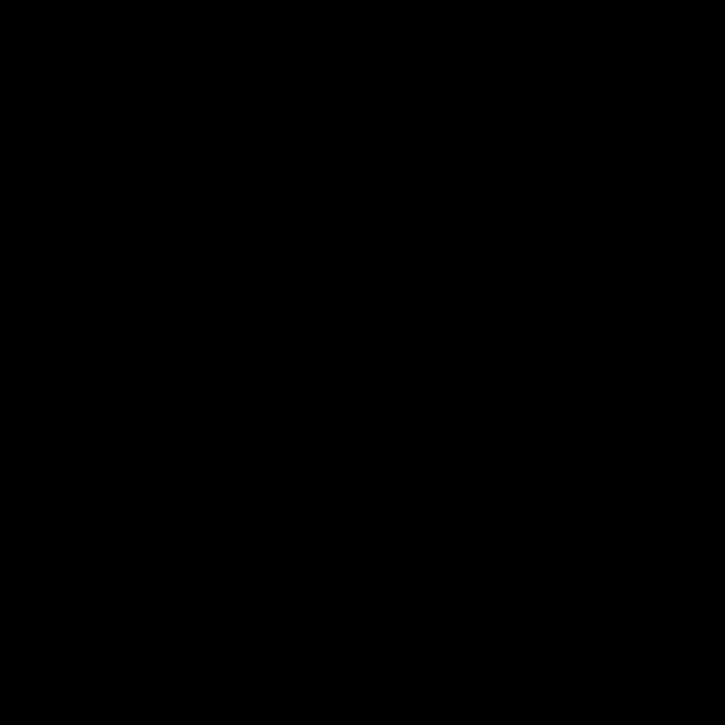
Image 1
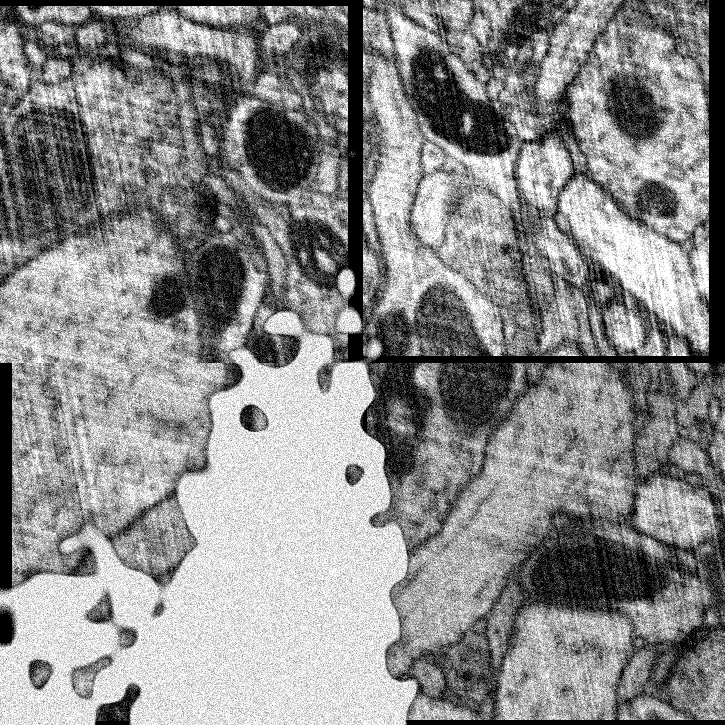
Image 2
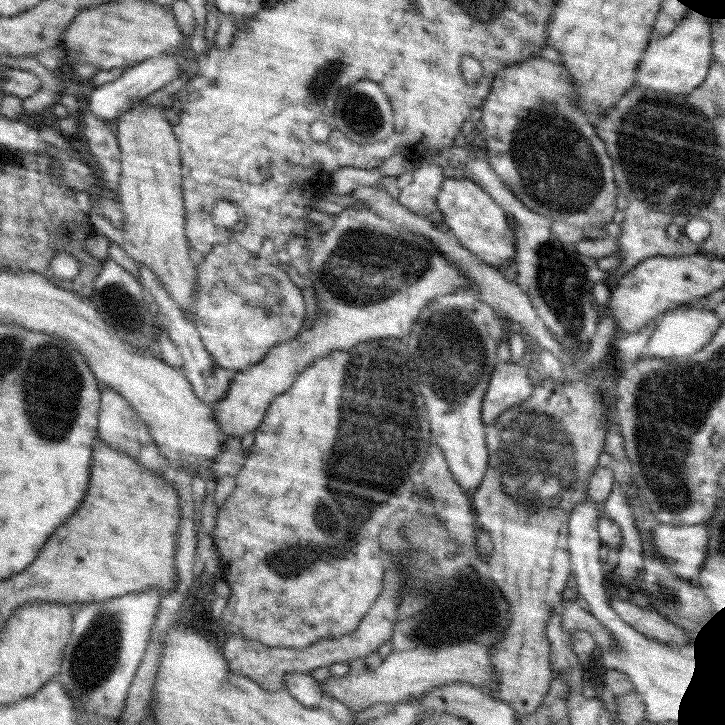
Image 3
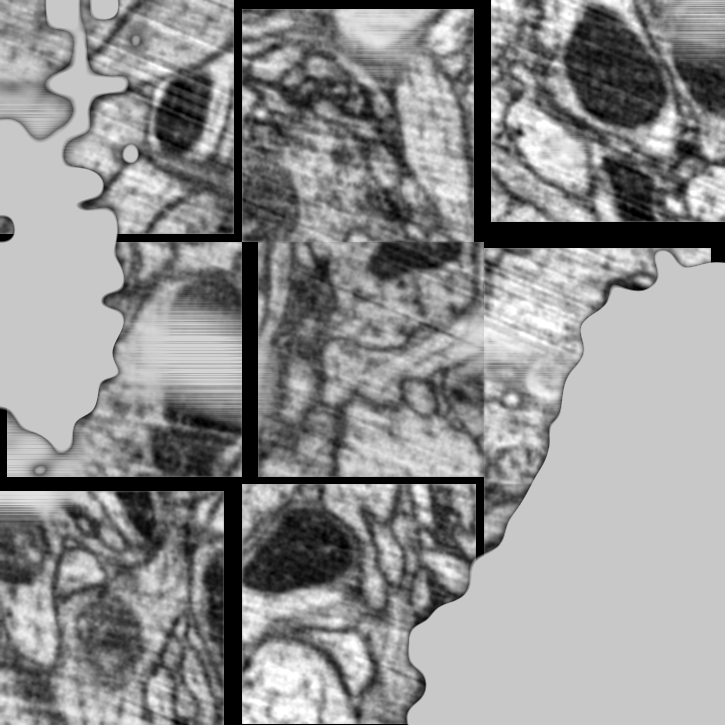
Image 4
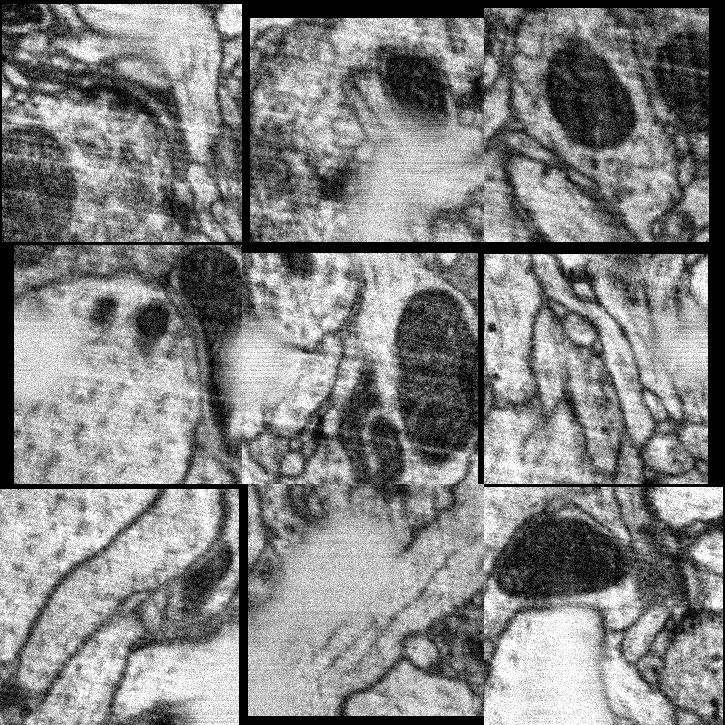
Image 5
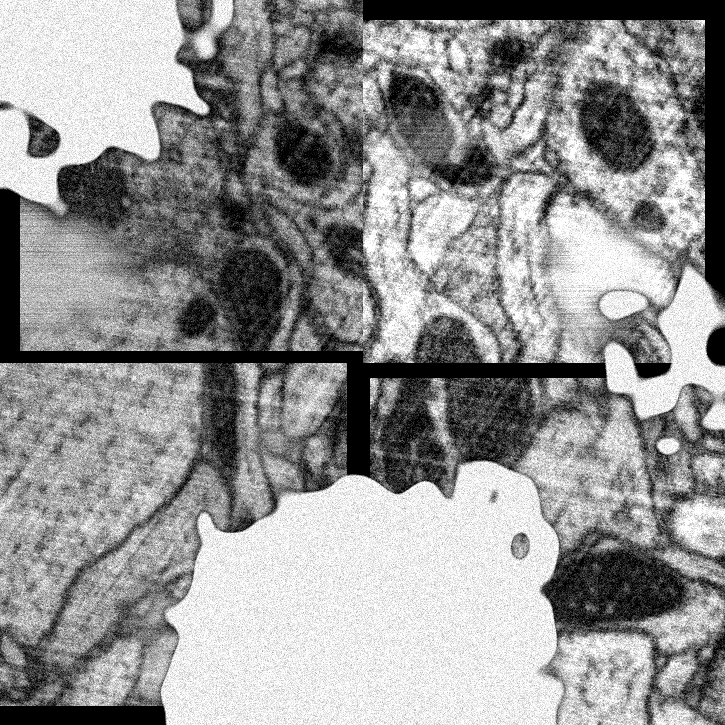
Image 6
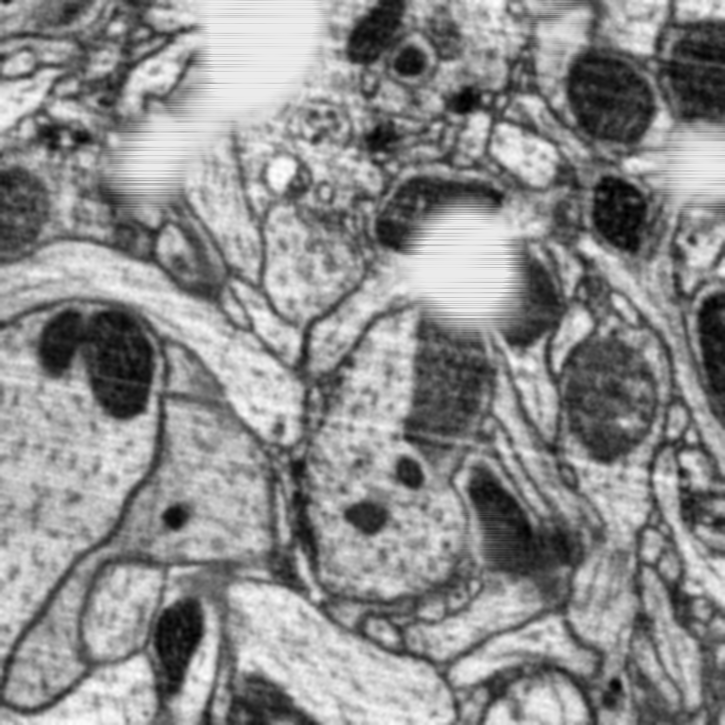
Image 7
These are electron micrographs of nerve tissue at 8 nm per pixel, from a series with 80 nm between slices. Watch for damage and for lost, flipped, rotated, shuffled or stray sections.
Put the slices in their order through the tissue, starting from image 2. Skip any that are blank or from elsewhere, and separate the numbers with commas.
2, 6, 5, 4, 3, 7

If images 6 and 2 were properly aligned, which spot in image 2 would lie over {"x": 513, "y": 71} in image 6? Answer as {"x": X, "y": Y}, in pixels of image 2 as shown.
{"x": 533, "y": 43}

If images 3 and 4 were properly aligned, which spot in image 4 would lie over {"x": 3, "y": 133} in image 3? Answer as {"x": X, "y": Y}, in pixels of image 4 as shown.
{"x": 287, "y": 115}

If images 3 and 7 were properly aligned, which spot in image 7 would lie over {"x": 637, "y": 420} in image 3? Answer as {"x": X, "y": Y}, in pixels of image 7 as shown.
{"x": 708, "y": 347}

